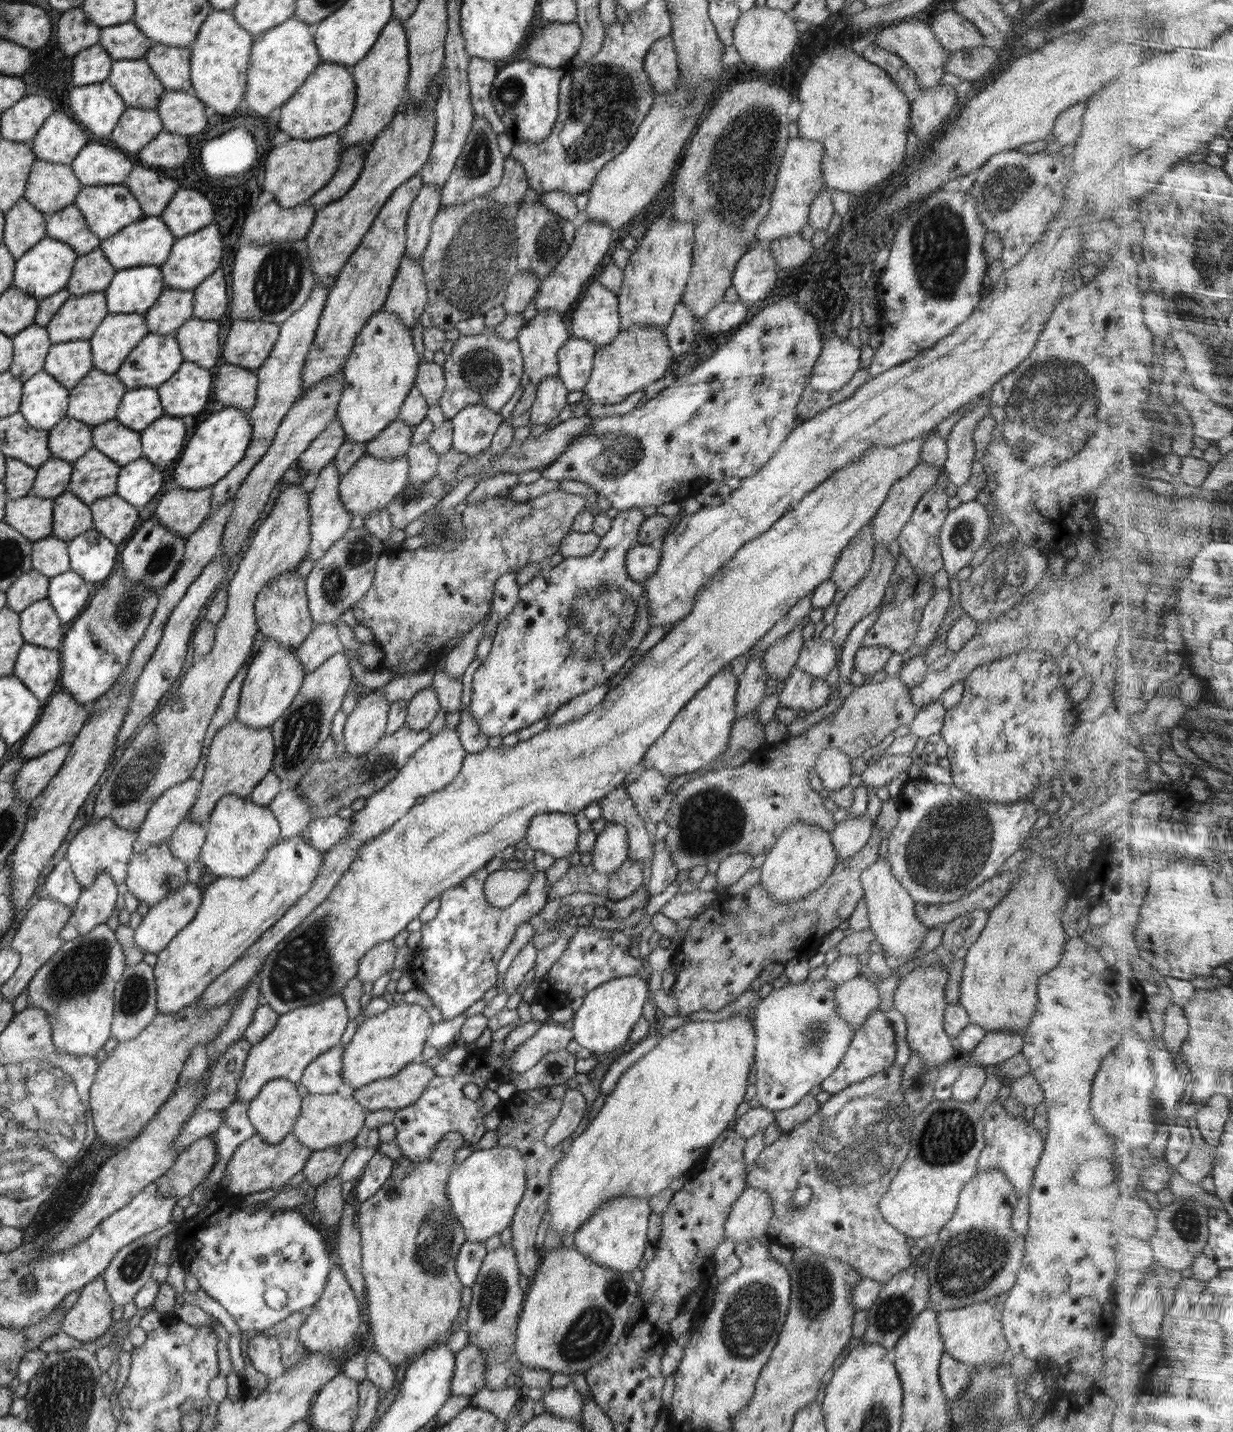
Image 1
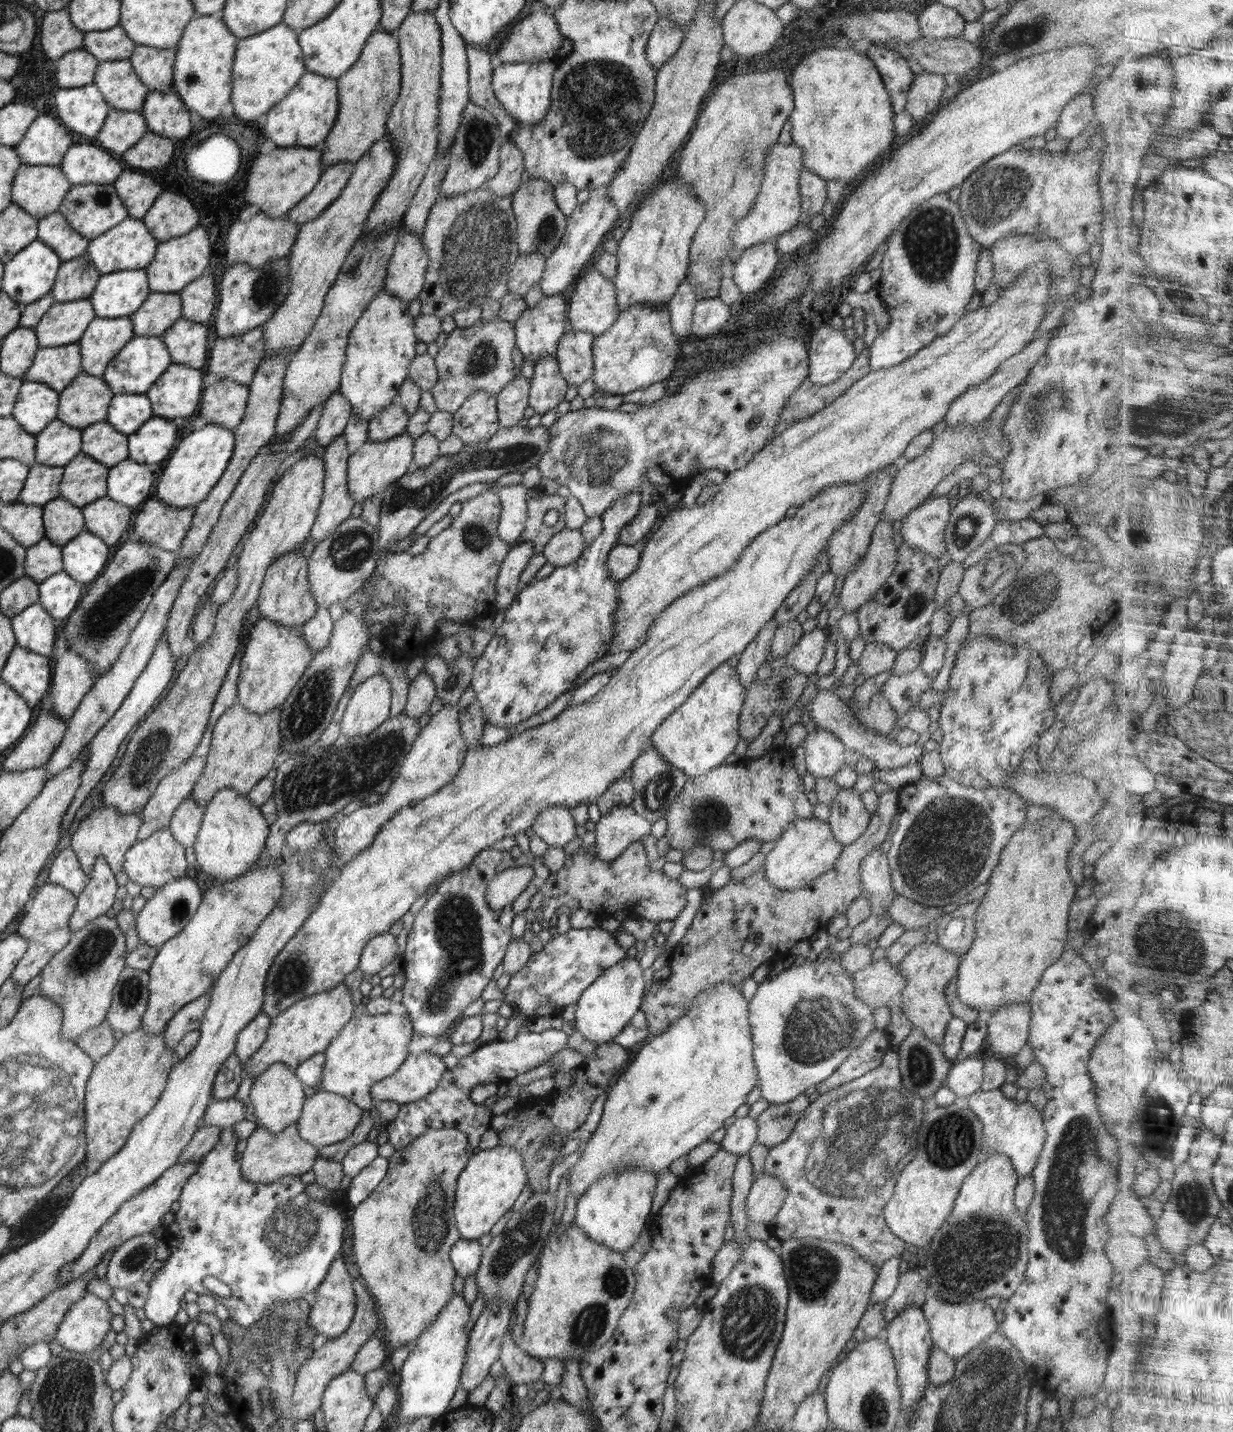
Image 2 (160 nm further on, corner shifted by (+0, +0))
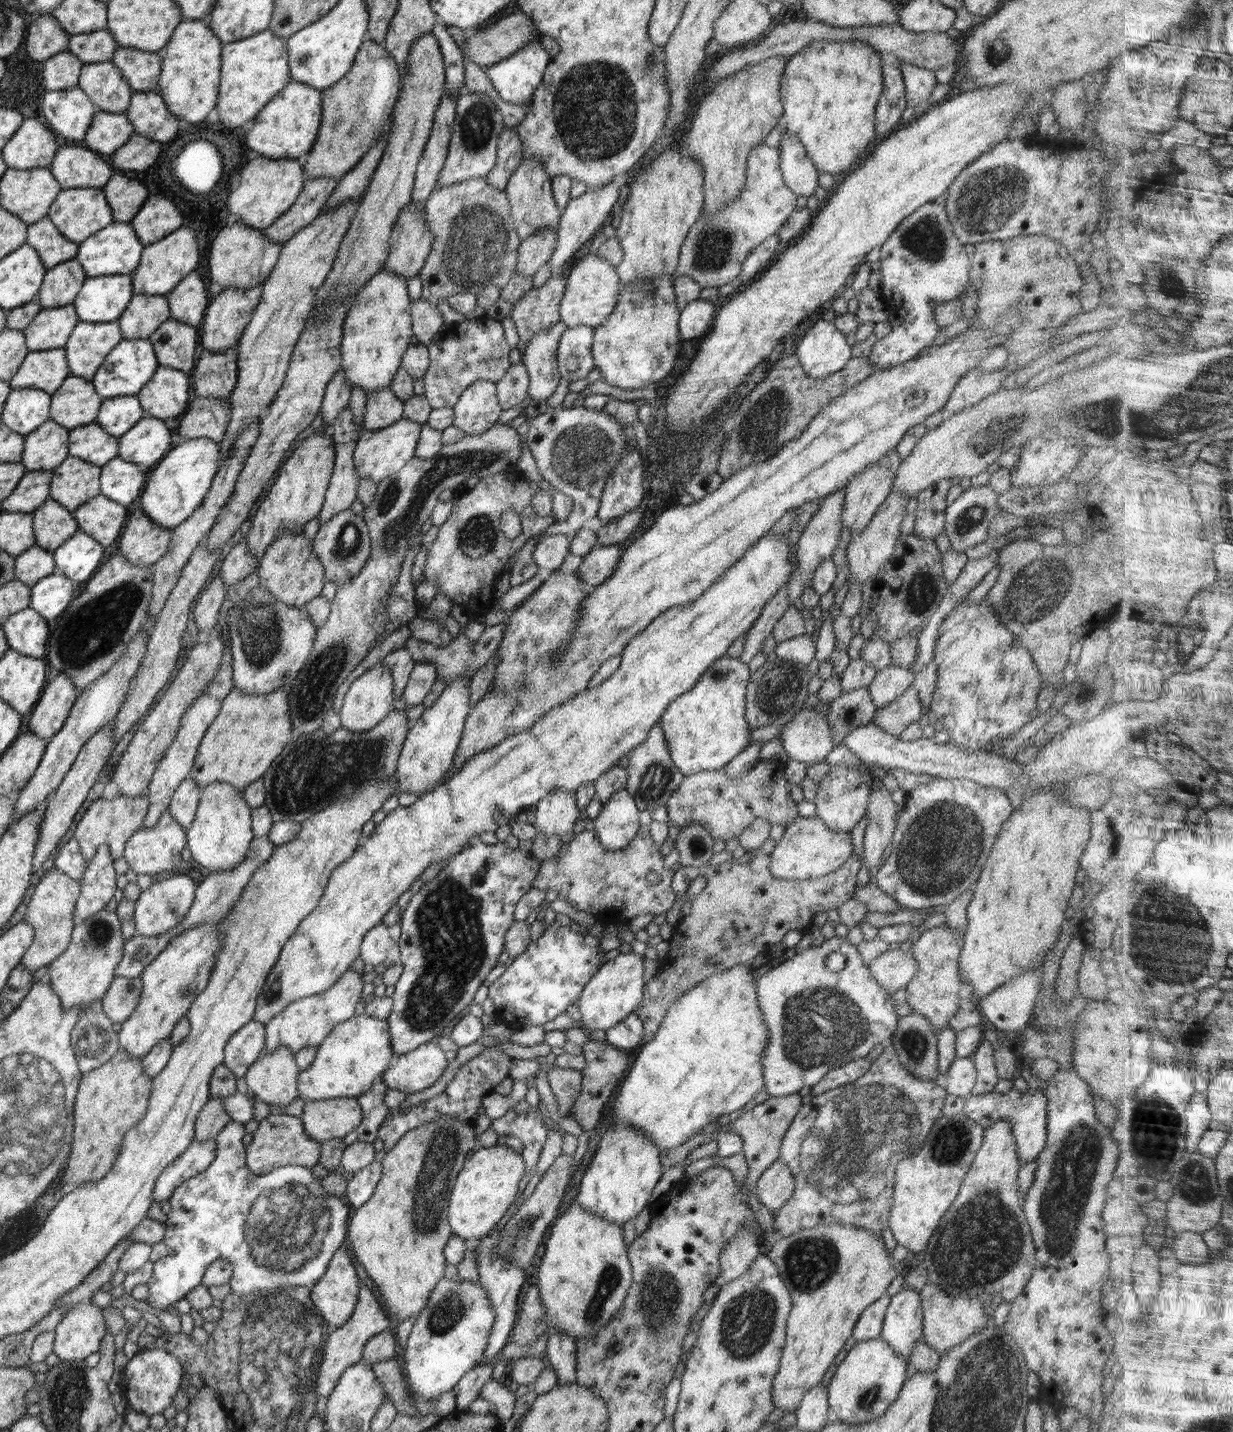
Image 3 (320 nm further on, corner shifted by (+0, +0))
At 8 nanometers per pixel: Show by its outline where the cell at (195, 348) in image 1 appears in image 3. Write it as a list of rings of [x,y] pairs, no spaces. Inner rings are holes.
[[[168,318],[147,339],[160,366],[186,373],[195,367],[194,354],[199,343],[196,327]]]

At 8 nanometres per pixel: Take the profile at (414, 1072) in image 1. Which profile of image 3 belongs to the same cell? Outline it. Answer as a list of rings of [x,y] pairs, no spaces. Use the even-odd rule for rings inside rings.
[[[436,1041],[425,1042],[406,1054],[397,1055],[380,1078],[387,1088],[398,1089],[407,1095],[424,1091],[448,1068],[444,1054]]]

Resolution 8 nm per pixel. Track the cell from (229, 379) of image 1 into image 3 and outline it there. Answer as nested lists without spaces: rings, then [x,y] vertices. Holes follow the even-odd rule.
[[[190,396],[190,402],[183,413],[179,428],[183,440],[209,438],[220,443],[225,439],[231,413],[229,396],[227,398]]]

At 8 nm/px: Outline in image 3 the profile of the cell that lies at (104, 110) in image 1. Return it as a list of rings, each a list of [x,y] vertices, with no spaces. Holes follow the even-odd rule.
[[[78,86],[46,91],[42,96],[42,114],[49,128],[66,140],[83,140],[97,112],[90,97]]]

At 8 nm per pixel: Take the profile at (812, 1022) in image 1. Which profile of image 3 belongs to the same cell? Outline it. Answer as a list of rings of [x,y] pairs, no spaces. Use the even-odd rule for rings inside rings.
[[[846,936],[827,938],[820,946],[811,946],[792,958],[784,958],[780,964],[764,972],[755,984],[758,1006],[769,1030],[762,1068],[764,1091],[770,1097],[794,1095],[804,1086],[813,1087],[831,1070],[867,1056],[876,1044],[887,1043],[897,1029],[899,1016],[891,994],[879,986],[862,960],[857,946],[849,943]],[[830,952],[840,952],[846,957],[846,966],[842,971],[830,974],[826,969],[824,962]]]

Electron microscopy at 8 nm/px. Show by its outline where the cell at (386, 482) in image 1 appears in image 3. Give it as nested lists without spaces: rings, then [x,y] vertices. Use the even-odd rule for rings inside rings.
[[[405,417],[380,430],[363,430],[353,454],[357,475],[360,478],[366,477],[378,484],[390,474],[398,472],[415,456],[420,430],[420,424],[416,424],[416,422]]]

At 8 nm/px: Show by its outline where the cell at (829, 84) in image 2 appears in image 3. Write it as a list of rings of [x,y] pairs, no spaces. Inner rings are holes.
[[[820,40],[807,44],[787,60],[784,69],[780,96],[783,104],[782,122],[786,131],[798,137],[808,159],[818,172],[847,175],[867,155],[867,146],[876,138],[874,126],[875,108],[884,83],[881,54],[862,41],[838,42]]]

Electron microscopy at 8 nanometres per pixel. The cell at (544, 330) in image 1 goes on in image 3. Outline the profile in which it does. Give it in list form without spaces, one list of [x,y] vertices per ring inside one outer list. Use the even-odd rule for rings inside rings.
[[[556,274],[536,290],[528,290],[510,310],[503,310],[514,320],[519,340],[528,342],[534,333],[545,331],[560,321],[559,306],[565,294],[566,279]]]

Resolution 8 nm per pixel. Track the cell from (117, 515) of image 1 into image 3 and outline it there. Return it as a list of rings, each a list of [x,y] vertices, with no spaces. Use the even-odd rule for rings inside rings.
[[[98,494],[81,504],[73,512],[73,517],[80,531],[107,547],[120,536],[128,518],[127,514],[125,506]]]

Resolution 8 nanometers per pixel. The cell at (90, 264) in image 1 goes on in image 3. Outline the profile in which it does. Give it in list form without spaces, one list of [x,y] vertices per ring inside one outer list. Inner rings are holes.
[[[77,258],[68,260],[47,270],[44,282],[34,300],[44,308],[56,308],[70,304],[88,277]]]

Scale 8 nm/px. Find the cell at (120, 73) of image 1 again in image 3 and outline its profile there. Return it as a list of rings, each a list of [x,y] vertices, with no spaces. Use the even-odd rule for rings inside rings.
[[[112,61],[84,63],[78,79],[80,87],[97,110],[124,113],[134,90]]]

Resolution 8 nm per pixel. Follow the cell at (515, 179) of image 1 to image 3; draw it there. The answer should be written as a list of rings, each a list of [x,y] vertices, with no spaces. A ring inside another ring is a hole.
[[[505,127],[497,143],[497,162],[485,177],[486,182],[493,188],[505,191],[508,178],[516,172],[523,160],[522,142],[518,134],[514,128]]]

